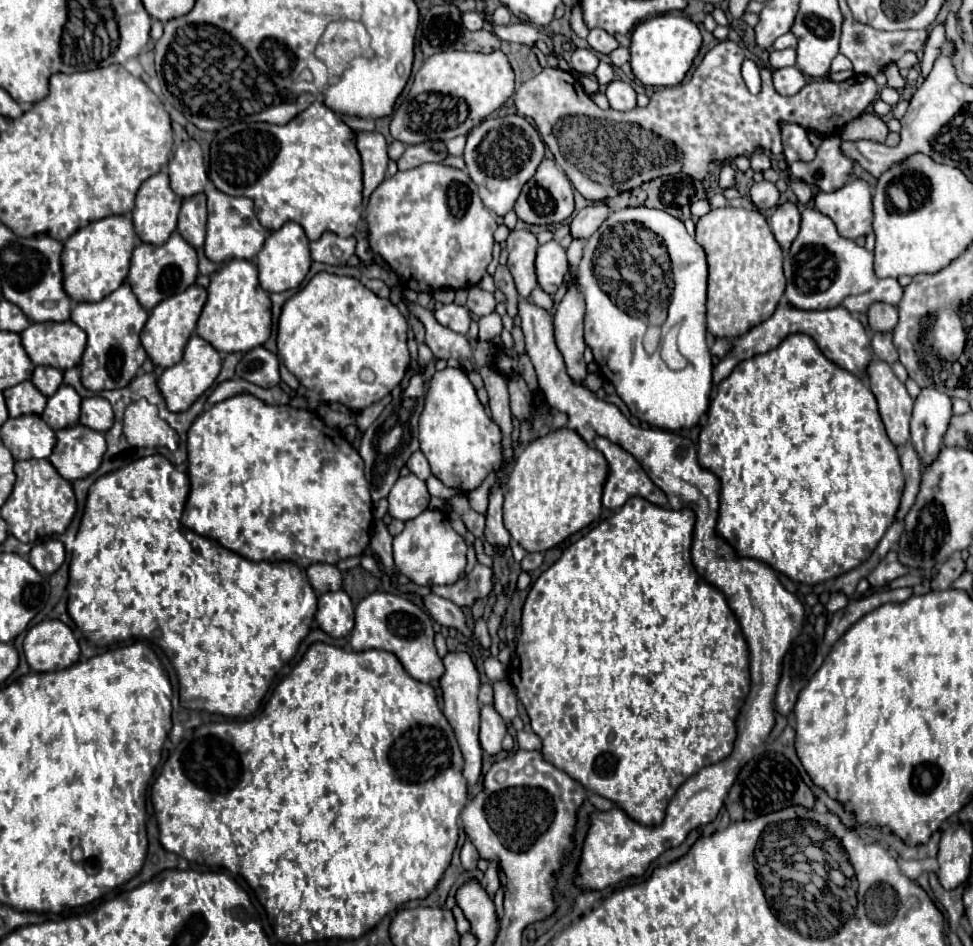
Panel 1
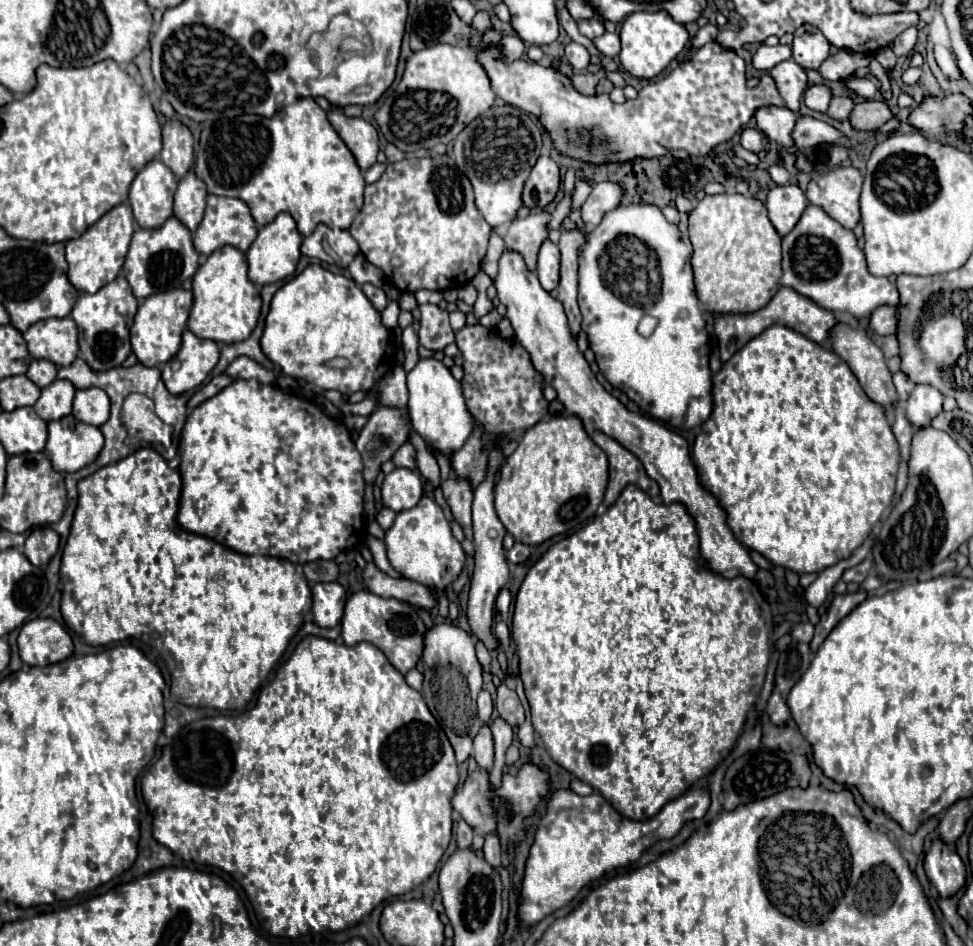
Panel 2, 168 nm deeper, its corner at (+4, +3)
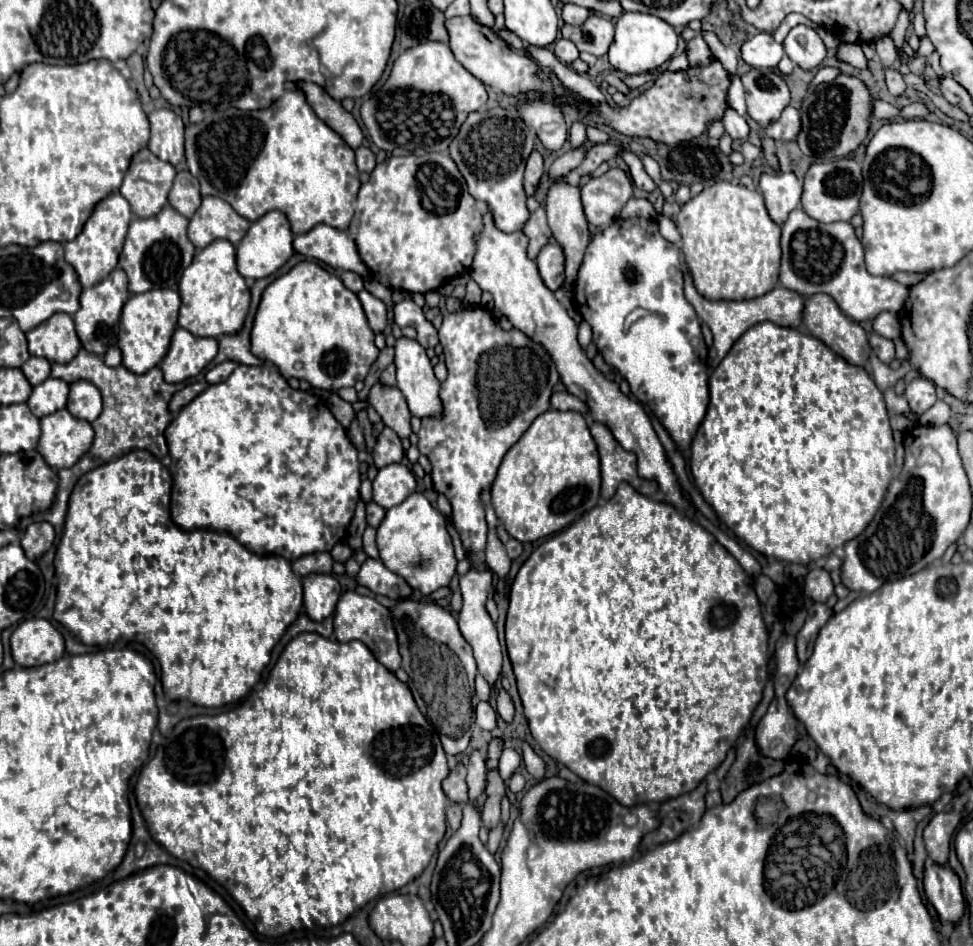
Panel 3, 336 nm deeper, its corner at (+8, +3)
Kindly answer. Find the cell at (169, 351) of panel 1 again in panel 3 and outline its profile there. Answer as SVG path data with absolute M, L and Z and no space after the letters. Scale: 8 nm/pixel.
M169 288L133 294L125 302L121 312L121 322L119 322L119 336L117 336L117 346L121 348L121 356L123 356L121 364L125 368L131 368L131 372L135 374L143 374L163 360L169 348L171 336L177 328L179 306L181 306L179 294Z

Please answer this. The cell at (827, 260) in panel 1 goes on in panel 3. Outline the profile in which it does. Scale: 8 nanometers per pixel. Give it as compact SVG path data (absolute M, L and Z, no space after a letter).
M795 208L781 230L783 260L779 282L785 288L801 294L803 298L819 292L829 294L855 322L873 320L879 312L899 312L903 308L909 296L909 288L889 276L871 276L865 270L863 246L855 236L851 222L823 224L807 216L801 208Z

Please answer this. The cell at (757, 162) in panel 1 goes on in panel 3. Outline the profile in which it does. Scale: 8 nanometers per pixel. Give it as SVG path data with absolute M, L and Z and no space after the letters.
M727 108L723 118L721 118L727 134L731 138L739 138L739 140L747 140L749 136L749 126L747 126L747 120L743 116L739 116L733 108Z

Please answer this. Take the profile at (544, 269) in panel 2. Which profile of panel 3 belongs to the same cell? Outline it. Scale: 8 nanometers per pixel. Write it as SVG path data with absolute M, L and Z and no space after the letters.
M559 244L543 246L537 256L537 266L549 290L555 292L563 286L563 248L559 248Z

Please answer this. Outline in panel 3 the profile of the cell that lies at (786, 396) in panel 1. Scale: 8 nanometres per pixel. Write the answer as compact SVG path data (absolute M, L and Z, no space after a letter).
M761 322L751 326L729 350L729 354L721 360L715 372L709 378L709 394L711 402L707 414L693 438L690 447L691 474L701 490L703 498L715 508L717 516L735 532L743 542L755 548L761 554L775 556L783 562L809 564L811 560L819 560L821 556L829 556L833 548L843 546L847 540L853 540L863 532L863 528L873 520L879 510L883 496L887 492L889 482L895 474L895 444L891 436L889 416L885 408L885 400L881 390L875 386L875 380L863 366L853 366L835 354L829 346L825 346L819 338L801 332L799 328L783 328L773 322Z

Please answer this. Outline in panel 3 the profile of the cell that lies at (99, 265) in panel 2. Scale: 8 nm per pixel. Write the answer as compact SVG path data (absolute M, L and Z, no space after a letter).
M111 192L107 198L99 200L99 204L93 208L81 234L75 240L65 244L65 260L77 270L83 288L91 288L99 284L117 266L117 258L121 254L131 218L133 218L133 212L129 202L119 192Z

